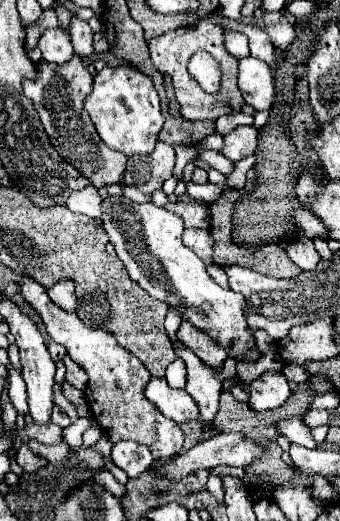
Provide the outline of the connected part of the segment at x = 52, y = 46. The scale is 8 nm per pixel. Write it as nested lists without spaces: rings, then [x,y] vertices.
[[[51,28],[43,32],[39,38],[39,50],[43,52],[43,60],[55,62],[55,64],[63,64],[73,56],[69,34],[61,28]]]

